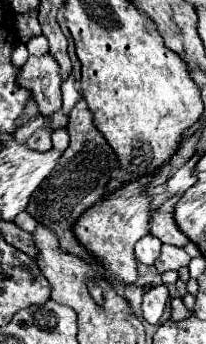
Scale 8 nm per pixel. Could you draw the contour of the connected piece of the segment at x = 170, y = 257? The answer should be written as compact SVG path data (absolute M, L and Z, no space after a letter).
M162 245L162 253L156 259L154 267L158 269L158 273L170 271L170 269L180 269L180 267L188 267L190 263L190 255L182 249L182 247L174 247L174 245Z

